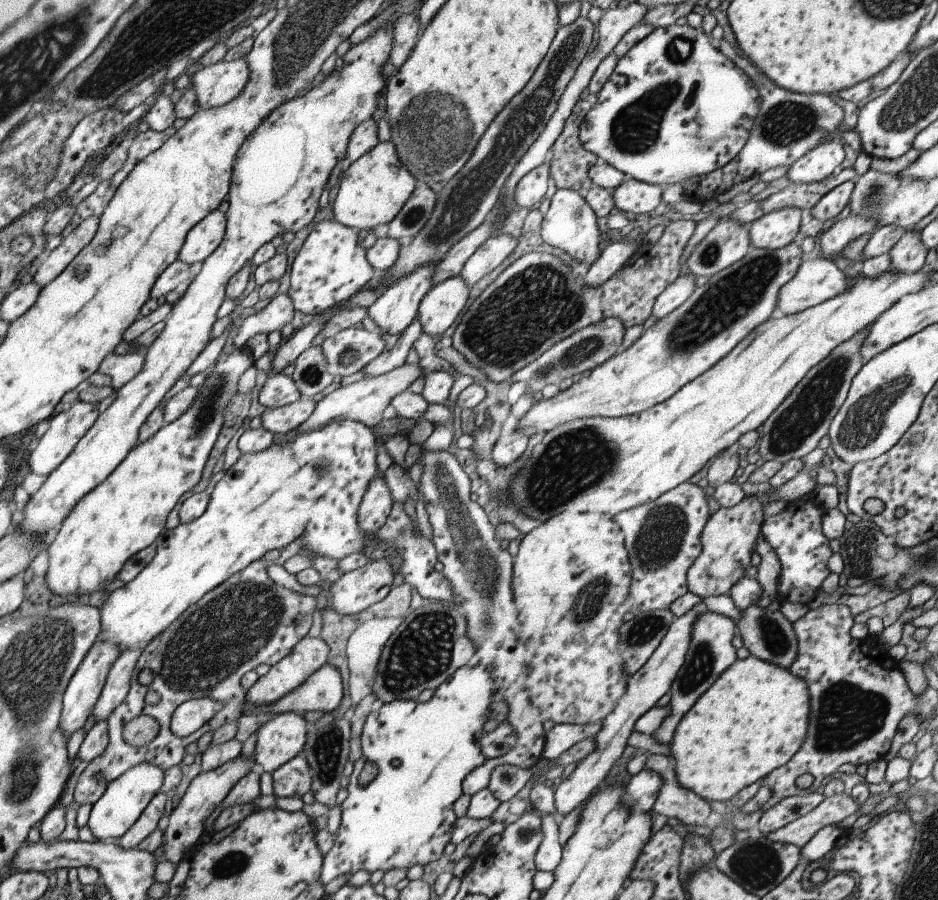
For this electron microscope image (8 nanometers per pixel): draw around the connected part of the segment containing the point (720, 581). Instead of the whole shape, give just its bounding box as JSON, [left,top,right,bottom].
[686,494,763,600]

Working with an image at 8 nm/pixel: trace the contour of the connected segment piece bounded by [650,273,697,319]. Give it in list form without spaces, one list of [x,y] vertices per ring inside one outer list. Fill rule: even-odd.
[[[690,273],[687,275],[678,274],[677,278],[655,298],[650,315],[655,319],[663,318],[675,310],[679,304],[685,302],[695,288],[696,278],[697,276]]]

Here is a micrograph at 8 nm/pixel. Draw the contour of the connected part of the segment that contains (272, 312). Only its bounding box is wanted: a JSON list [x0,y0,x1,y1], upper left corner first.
[233,294,293,349]

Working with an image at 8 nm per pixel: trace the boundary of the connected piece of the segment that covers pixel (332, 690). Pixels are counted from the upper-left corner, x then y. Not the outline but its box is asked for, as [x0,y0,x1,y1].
[241,662,344,717]

